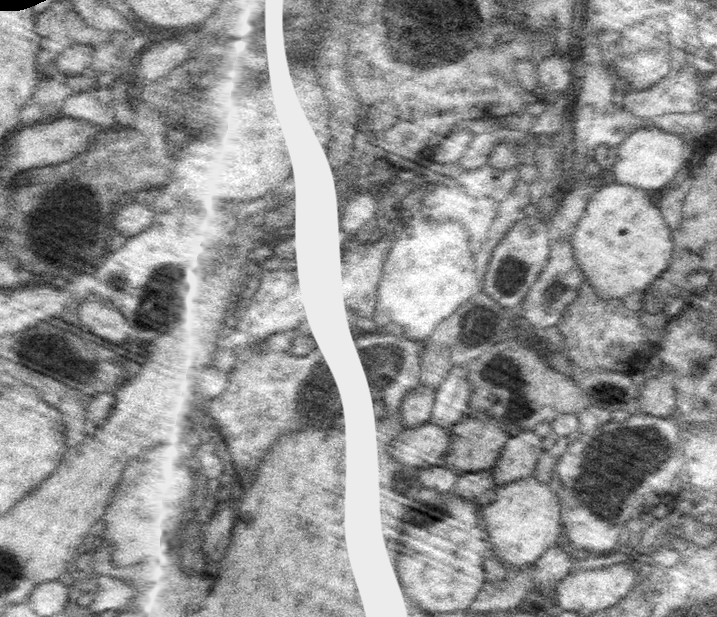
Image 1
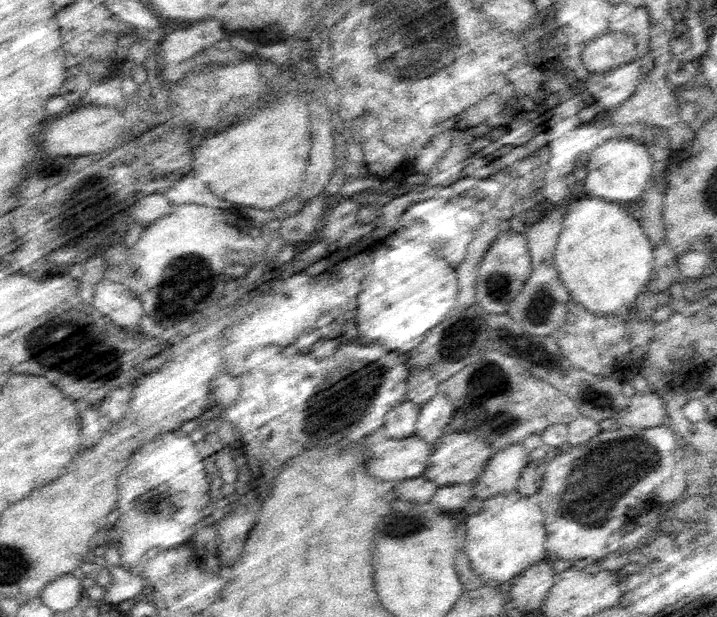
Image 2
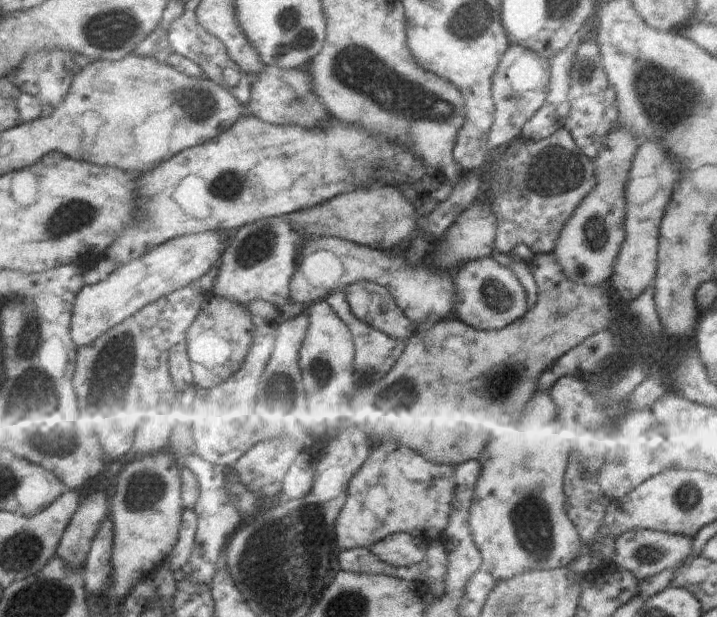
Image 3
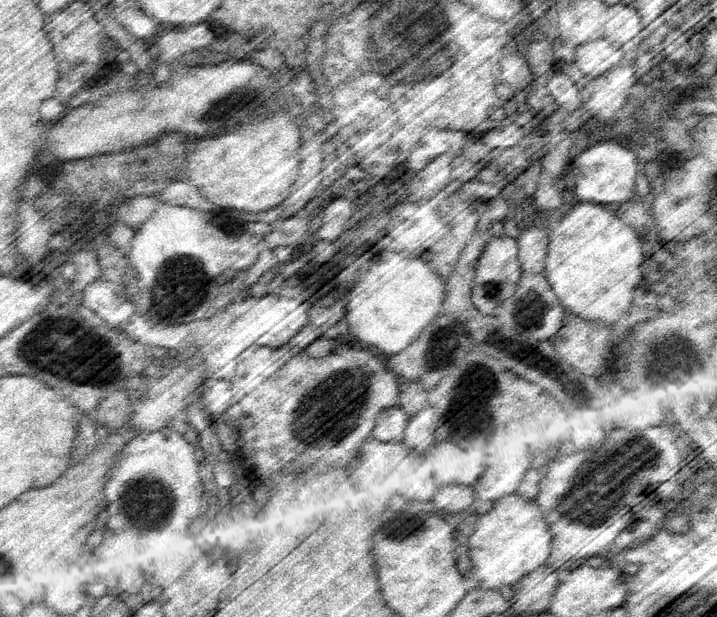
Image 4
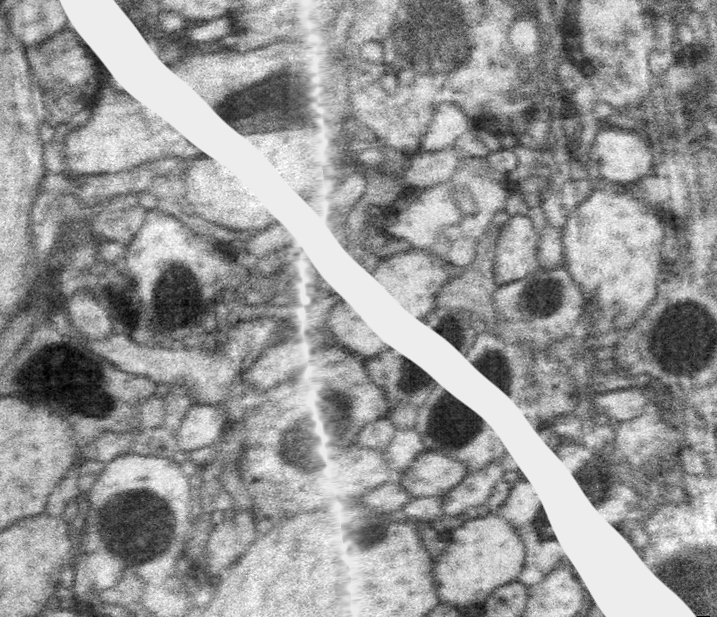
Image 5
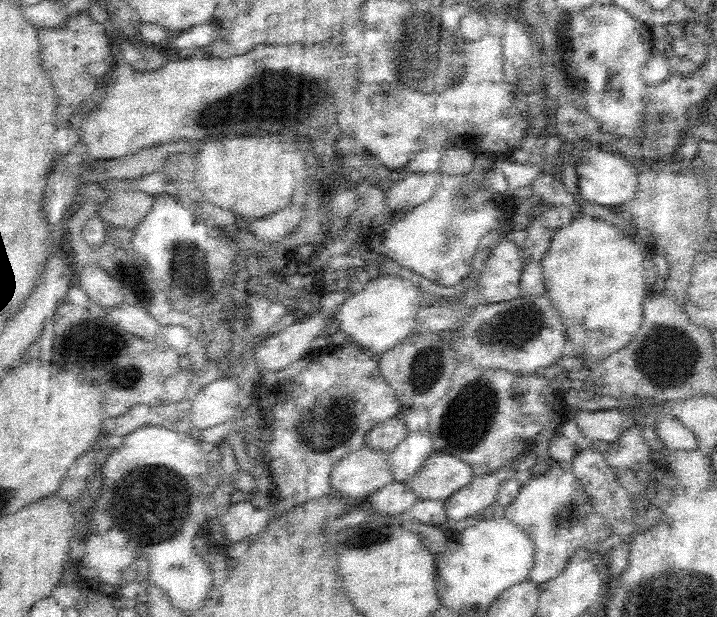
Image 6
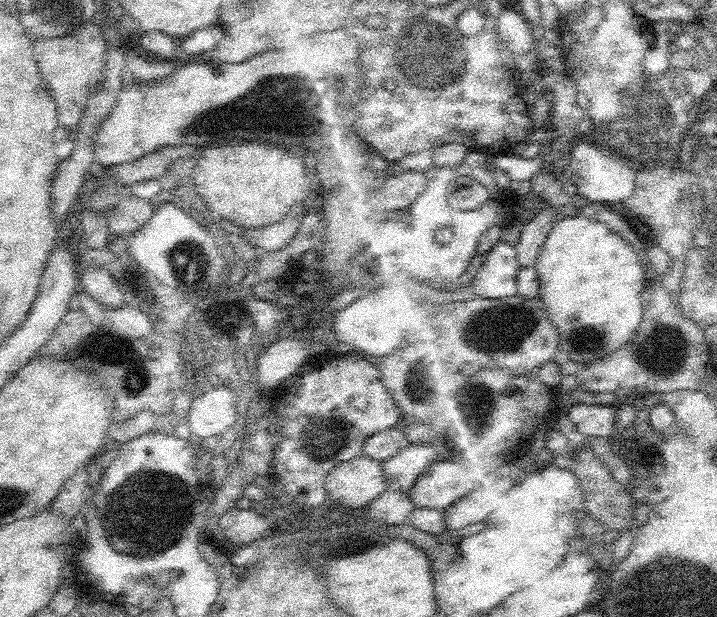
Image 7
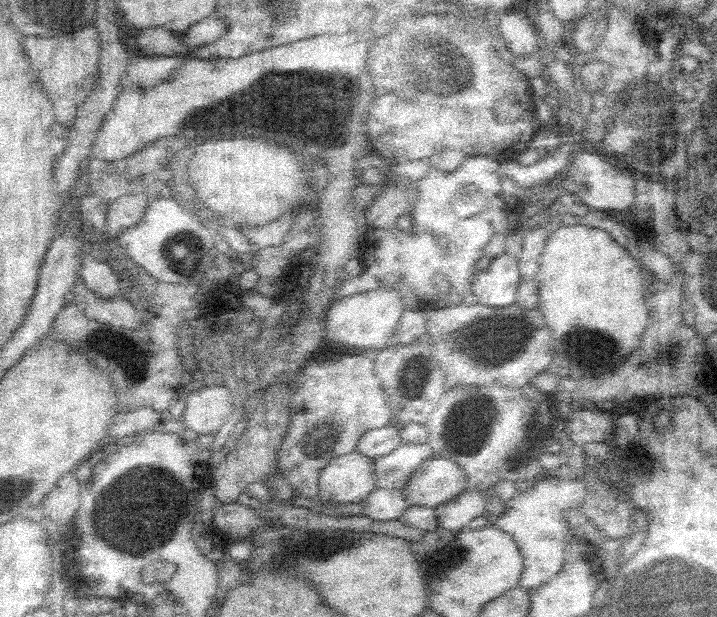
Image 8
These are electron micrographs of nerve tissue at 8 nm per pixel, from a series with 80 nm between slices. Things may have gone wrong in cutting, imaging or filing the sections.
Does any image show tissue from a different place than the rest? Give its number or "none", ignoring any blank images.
3

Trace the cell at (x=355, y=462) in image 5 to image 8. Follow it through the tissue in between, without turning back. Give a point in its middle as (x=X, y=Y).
(x=349, y=479)

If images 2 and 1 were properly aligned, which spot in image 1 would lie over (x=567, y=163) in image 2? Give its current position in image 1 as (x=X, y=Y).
(x=591, y=152)

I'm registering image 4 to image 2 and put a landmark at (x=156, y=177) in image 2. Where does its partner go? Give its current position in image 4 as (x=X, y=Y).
(x=149, y=179)

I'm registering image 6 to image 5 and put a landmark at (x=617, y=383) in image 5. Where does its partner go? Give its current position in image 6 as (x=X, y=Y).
(x=606, y=401)

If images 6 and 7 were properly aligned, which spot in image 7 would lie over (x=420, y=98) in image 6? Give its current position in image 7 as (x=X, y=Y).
(x=418, y=92)

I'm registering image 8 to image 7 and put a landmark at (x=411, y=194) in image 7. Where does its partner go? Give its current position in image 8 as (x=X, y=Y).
(x=413, y=200)

